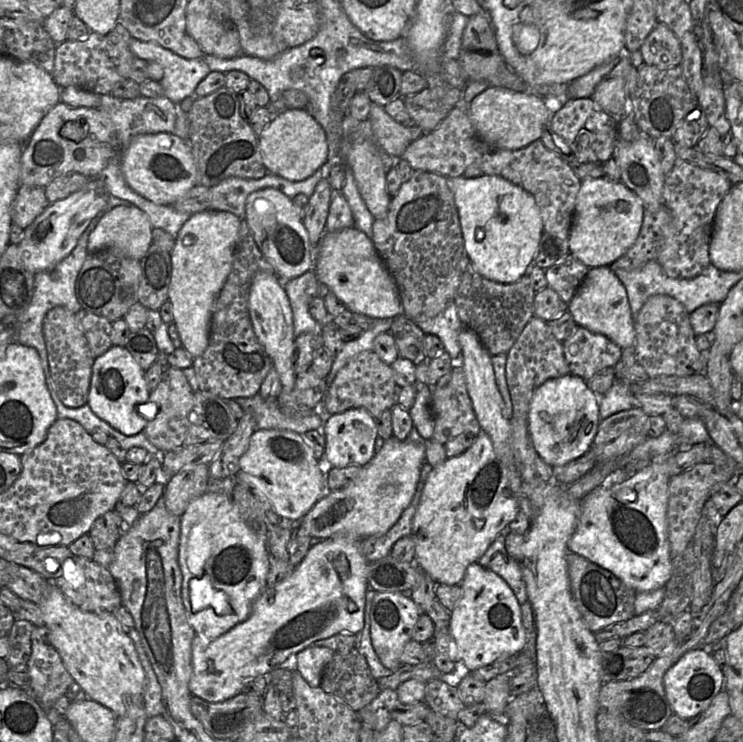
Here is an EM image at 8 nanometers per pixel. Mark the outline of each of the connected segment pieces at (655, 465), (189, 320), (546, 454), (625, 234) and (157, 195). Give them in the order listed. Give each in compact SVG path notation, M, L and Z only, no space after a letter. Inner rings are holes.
M671 455L655 459L649 466L624 482L599 486L581 500L579 522L568 541L568 551L608 570L637 593L664 587L672 574L672 556L668 540L667 506L670 482L668 460Z
M204 210L197 212L191 215L180 229L176 237L176 244L170 253L172 278L168 301L172 304L174 324L177 327L183 348L194 358L202 355L208 346L212 308L232 270L240 224L241 218L228 211Z
M566 375L547 380L534 391L530 401L528 429L532 443L537 454L551 467L563 466L586 454L600 421L599 396L577 376Z
M603 177L582 179L569 234L570 255L589 268L610 266L634 244L644 212L643 200L622 181L614 182Z
M168 132L135 136L122 155L122 172L133 190L160 205L172 206L197 185L197 168L190 143Z

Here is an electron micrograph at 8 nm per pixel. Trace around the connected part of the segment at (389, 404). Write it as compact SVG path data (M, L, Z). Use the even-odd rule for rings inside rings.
M373 350L361 352L338 371L328 386L322 400L324 412L331 415L343 413L349 409L363 408L376 419L397 404L394 396L395 386L391 367L384 363Z

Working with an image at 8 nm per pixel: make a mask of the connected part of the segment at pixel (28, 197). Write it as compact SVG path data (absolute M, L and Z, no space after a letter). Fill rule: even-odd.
M22 184L12 206L12 222L25 229L49 204L45 188Z

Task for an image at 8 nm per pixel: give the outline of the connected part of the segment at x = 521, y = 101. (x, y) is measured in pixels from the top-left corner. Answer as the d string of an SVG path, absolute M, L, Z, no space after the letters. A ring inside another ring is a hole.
M489 86L469 103L469 116L478 138L498 150L519 150L539 140L551 119L541 96L496 86Z

